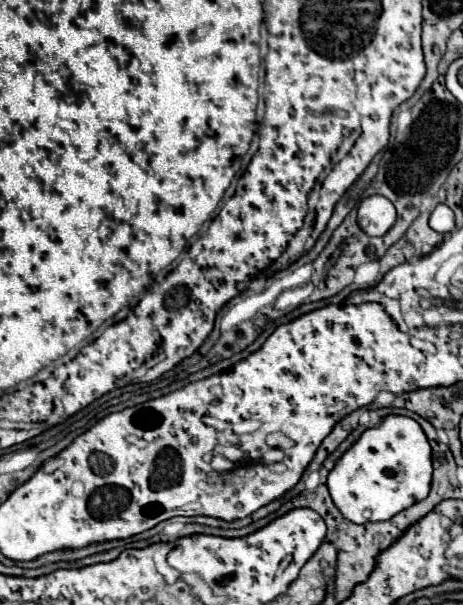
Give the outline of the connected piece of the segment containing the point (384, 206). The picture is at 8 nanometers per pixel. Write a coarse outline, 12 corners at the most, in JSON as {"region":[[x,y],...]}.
{"region":[[369,196],[357,222],[369,236],[383,236],[395,224],[395,206]]}

